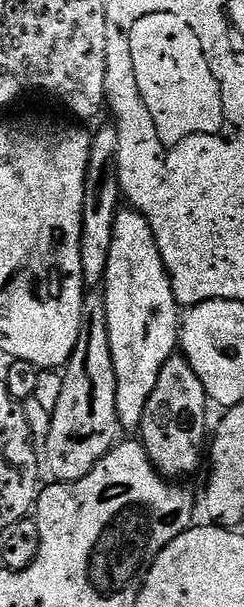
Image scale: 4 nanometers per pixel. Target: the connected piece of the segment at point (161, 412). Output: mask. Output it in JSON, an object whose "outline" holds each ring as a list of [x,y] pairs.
{"outline":[[[182,356],[170,358],[157,376],[157,388],[153,388],[149,404],[145,404],[145,416],[137,431],[155,471],[164,478],[183,480],[186,474],[197,473],[202,462],[204,465],[205,443],[209,438],[207,406],[207,393],[187,359]]]}

